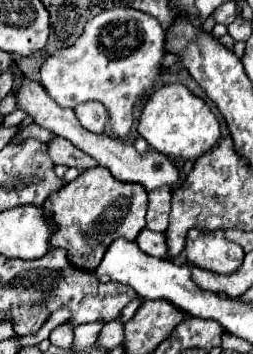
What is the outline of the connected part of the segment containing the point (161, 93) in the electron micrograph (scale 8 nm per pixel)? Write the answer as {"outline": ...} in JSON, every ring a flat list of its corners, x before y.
{"outline":[[179,83,165,85,151,95,151,99,141,111,137,131,151,145,151,149,183,161,199,159,201,155,209,153,221,139,219,121,215,119,209,105]]}

